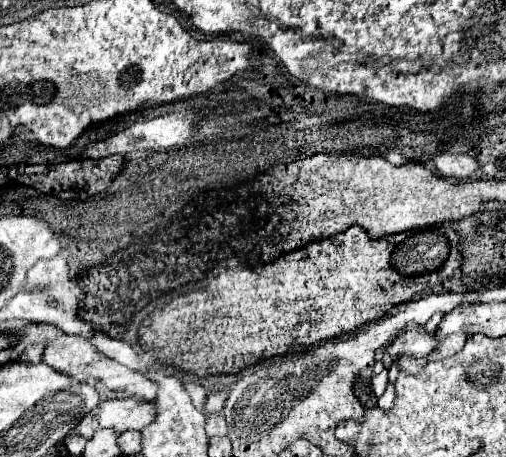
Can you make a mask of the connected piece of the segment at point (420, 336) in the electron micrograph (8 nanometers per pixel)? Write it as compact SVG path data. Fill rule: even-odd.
M416 327L412 331L404 331L400 337L396 337L394 343L386 349L386 353L390 357L410 353L414 359L420 359L420 357L430 355L434 349L436 349L434 333L424 331L424 327Z

